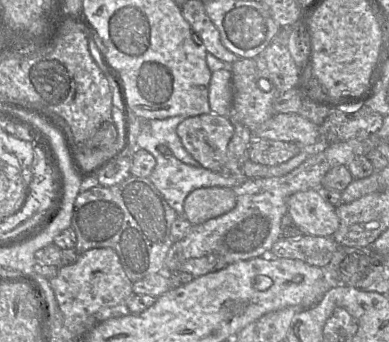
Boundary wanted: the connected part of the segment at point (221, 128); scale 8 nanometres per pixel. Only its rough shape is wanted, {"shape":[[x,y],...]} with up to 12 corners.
{"shape":[[213,113],[176,130],[202,168],[221,172],[234,126]]}

